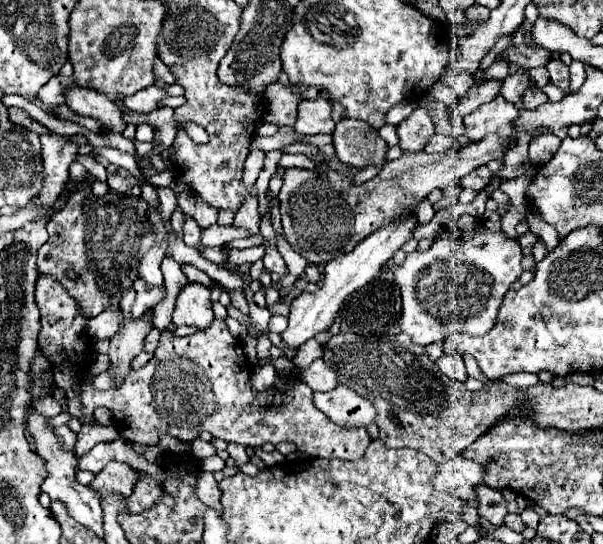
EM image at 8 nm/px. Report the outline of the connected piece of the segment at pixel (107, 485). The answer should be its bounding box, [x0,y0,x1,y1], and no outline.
[91,462,139,496]

